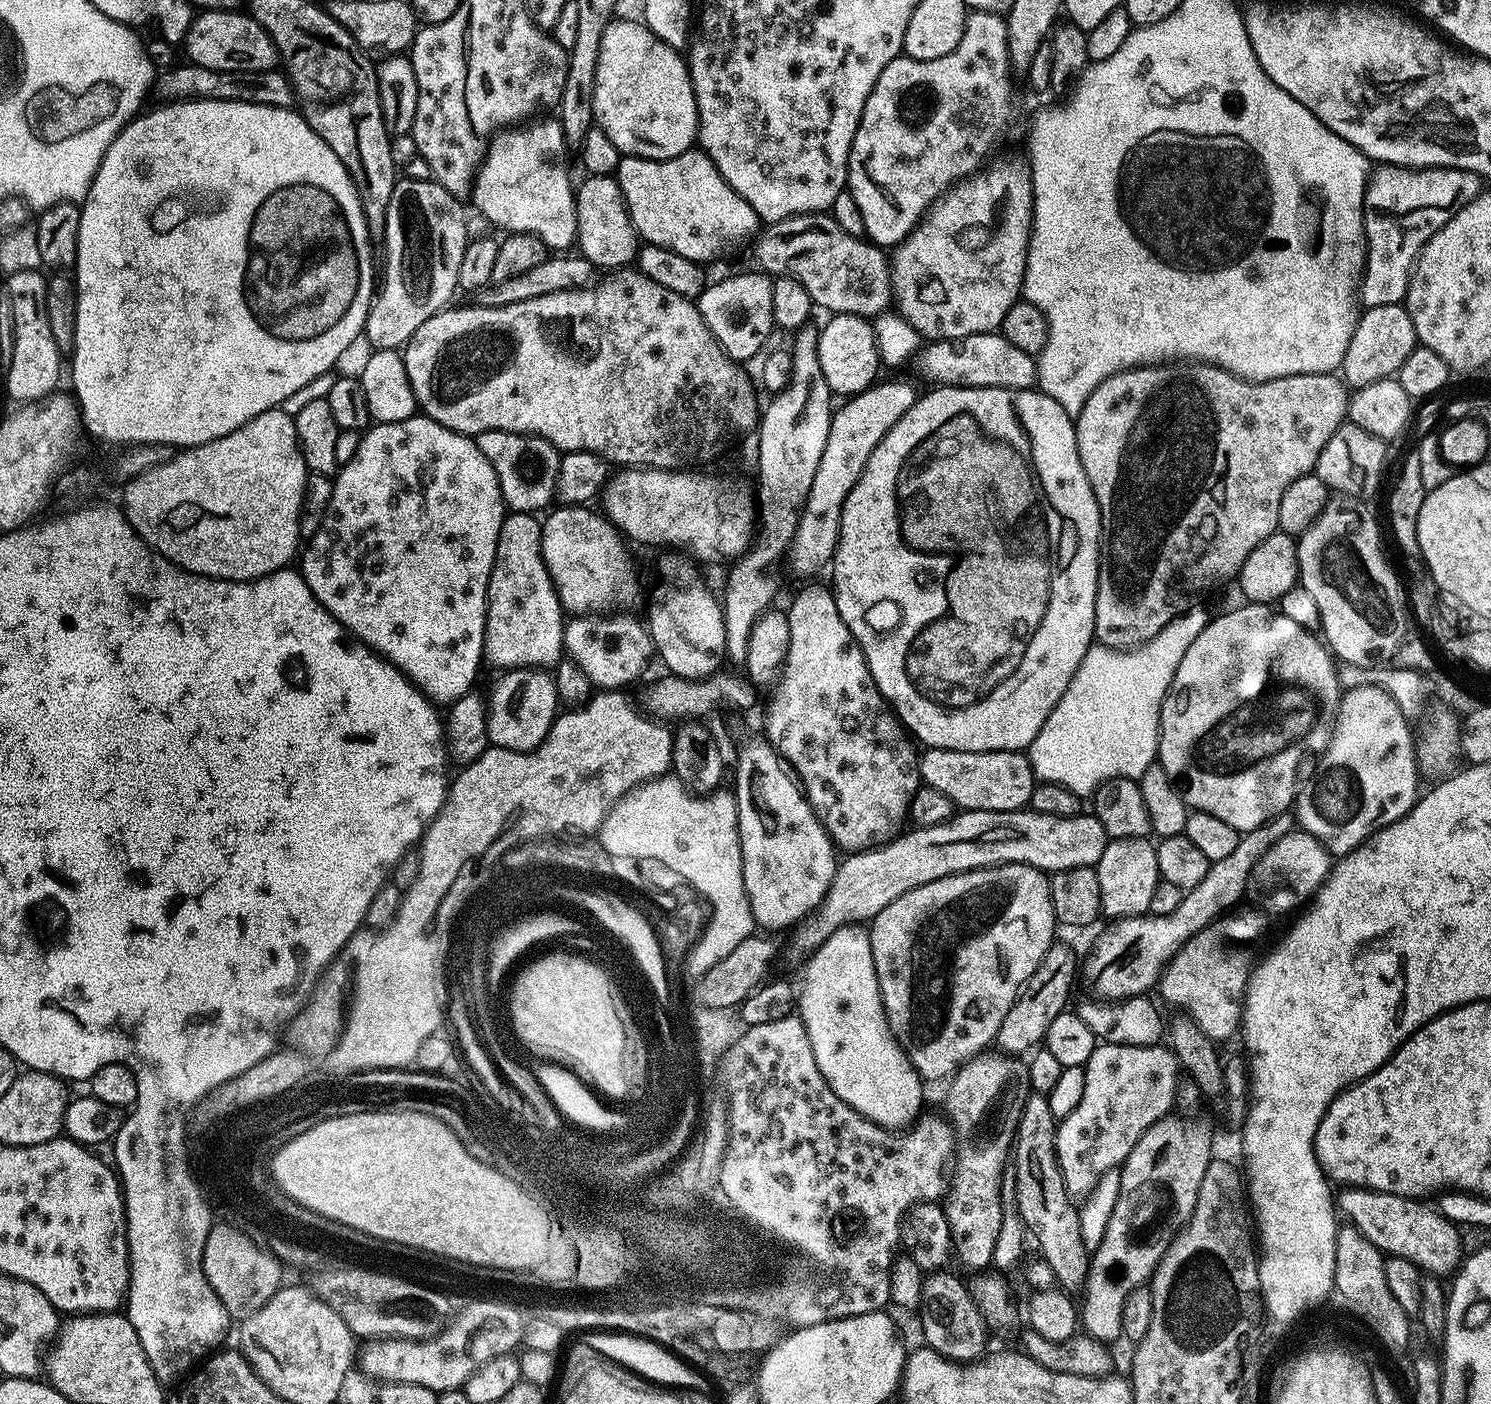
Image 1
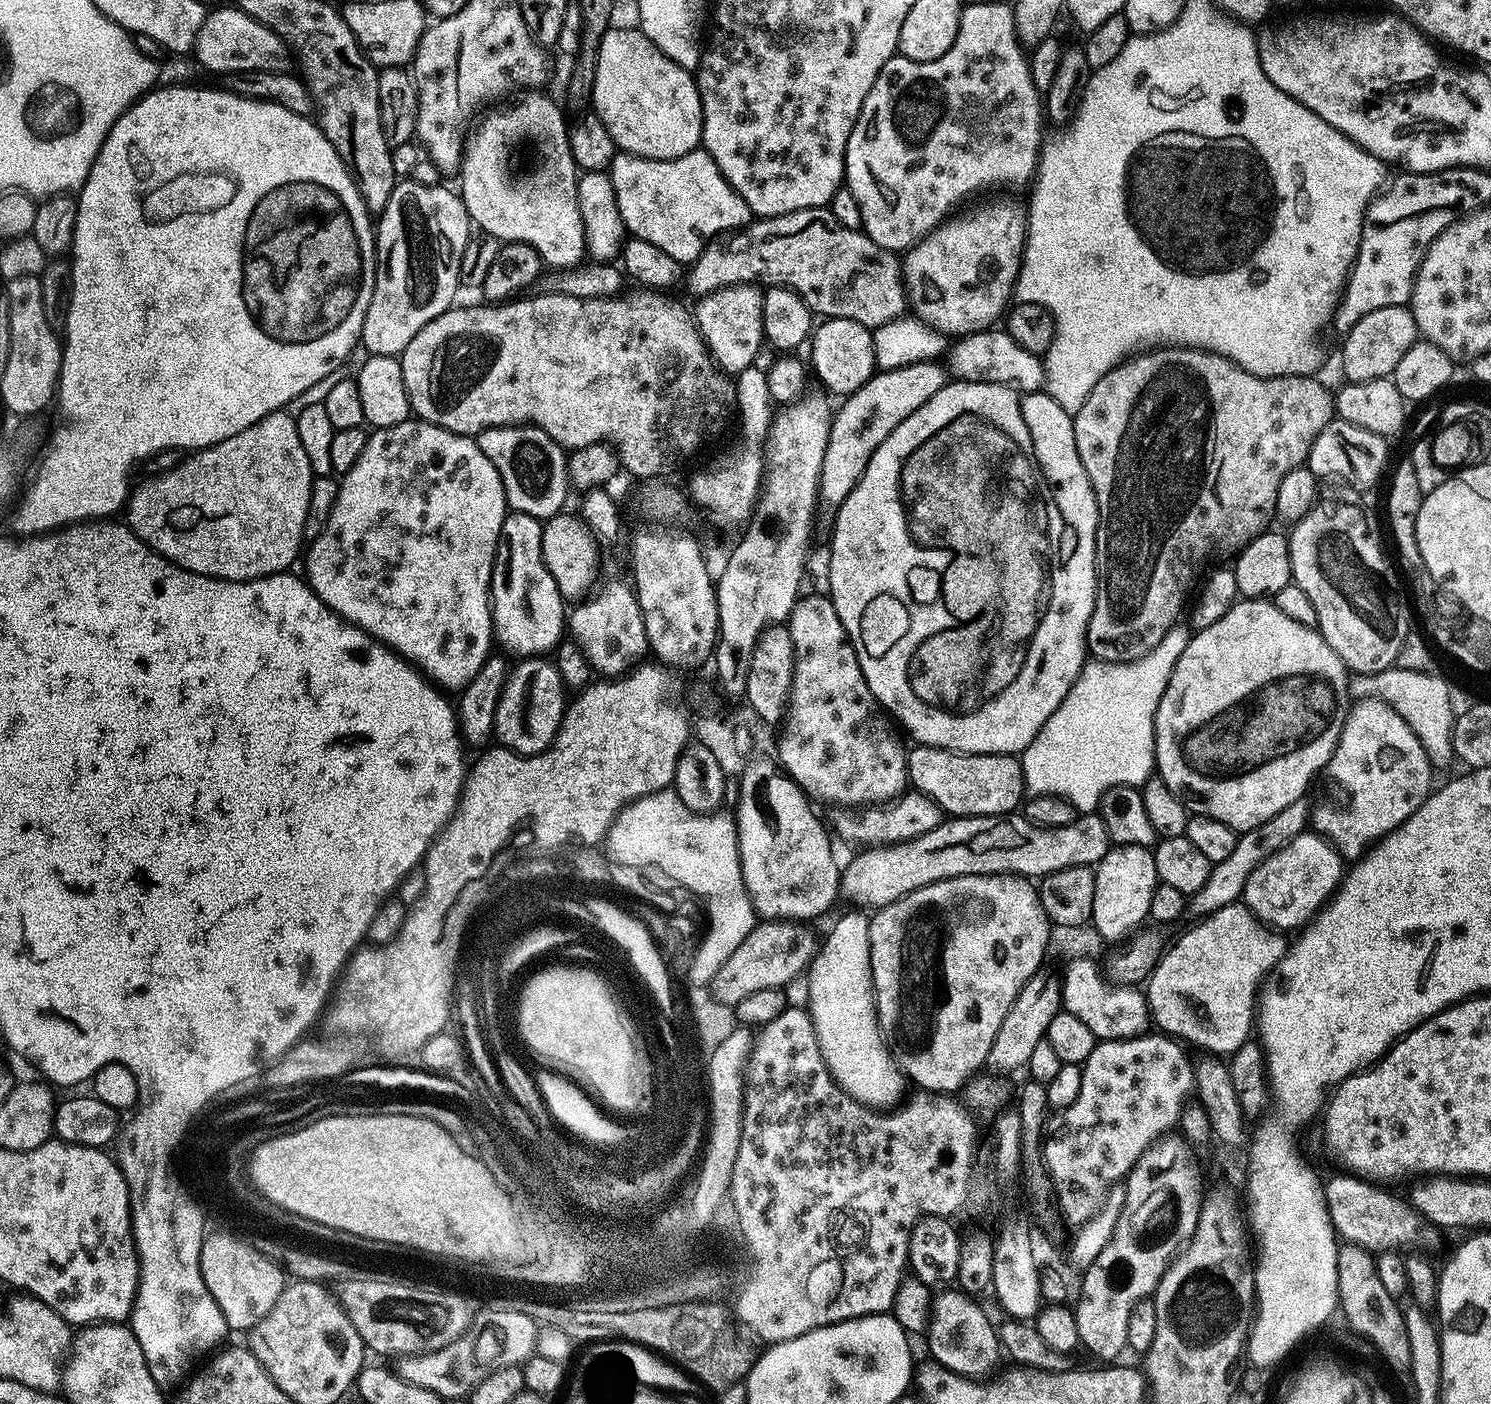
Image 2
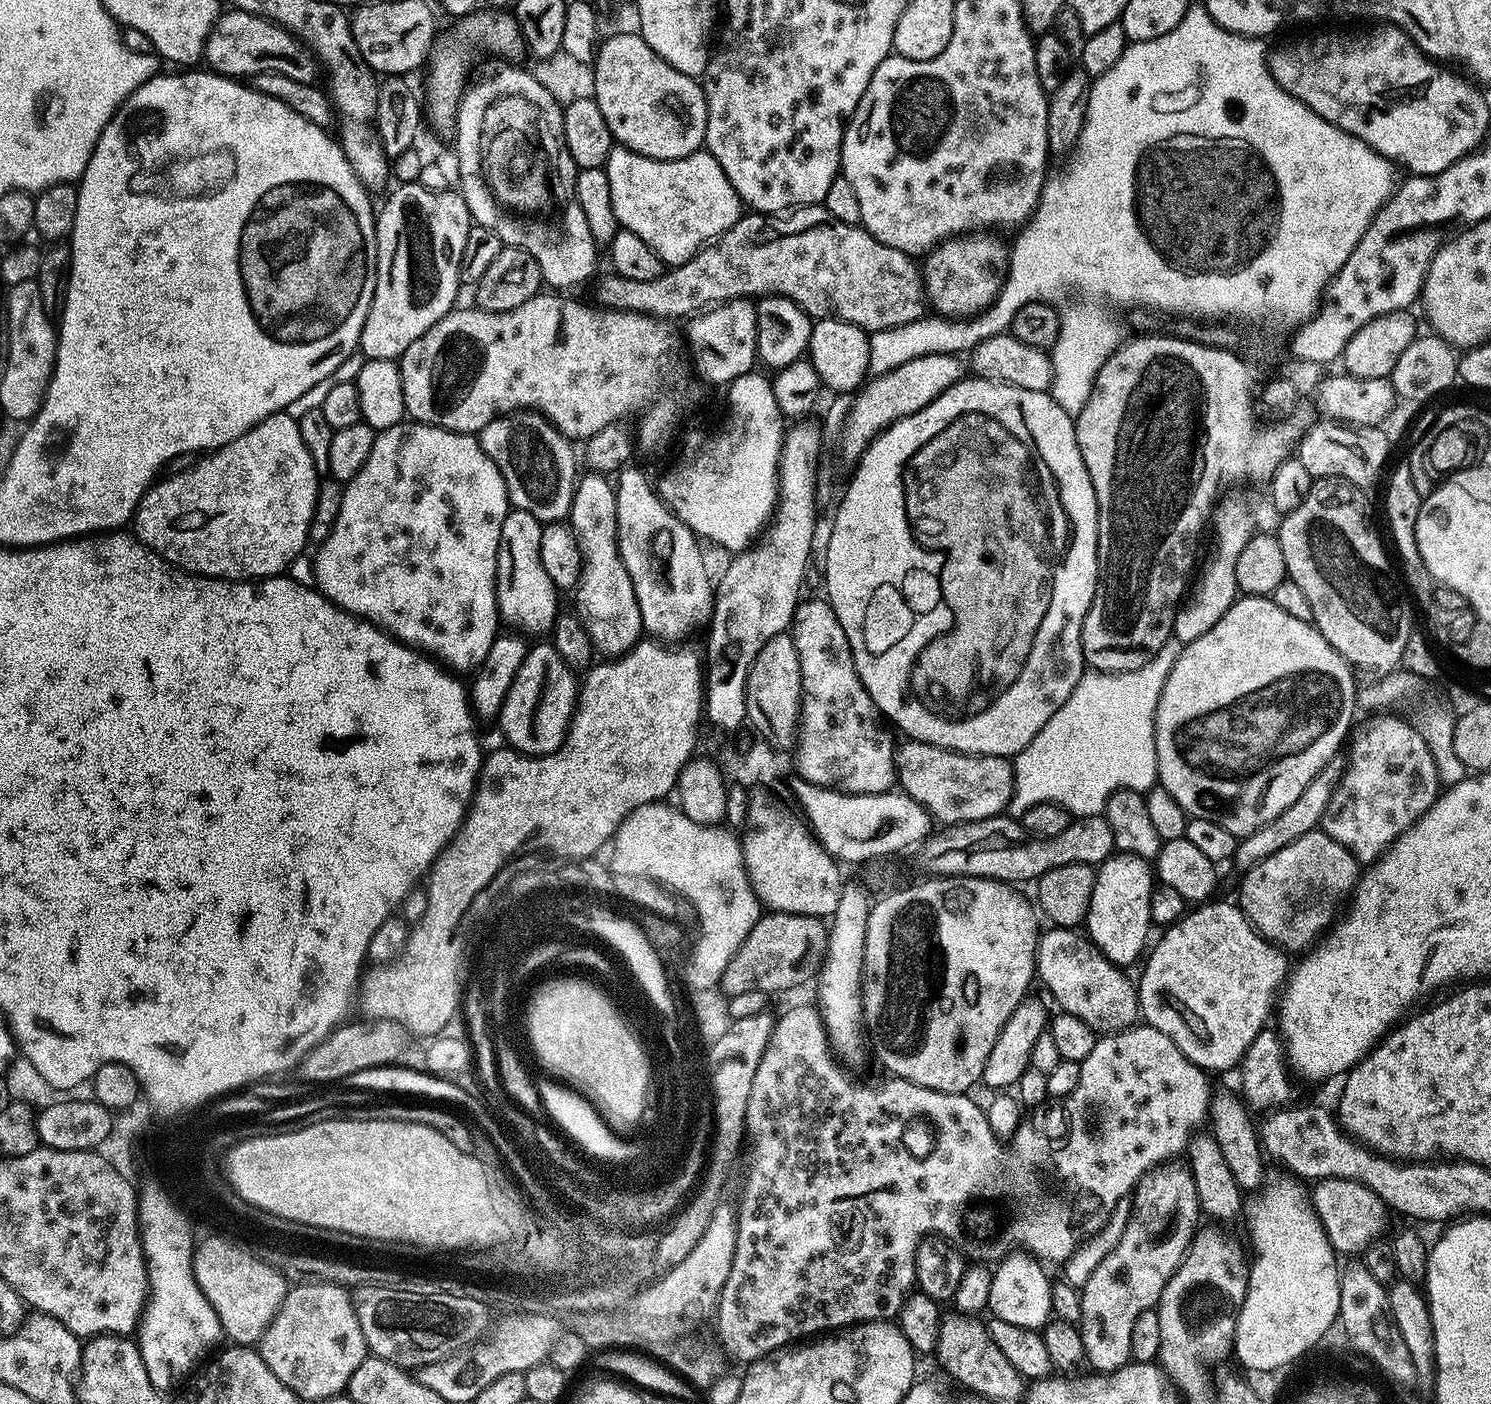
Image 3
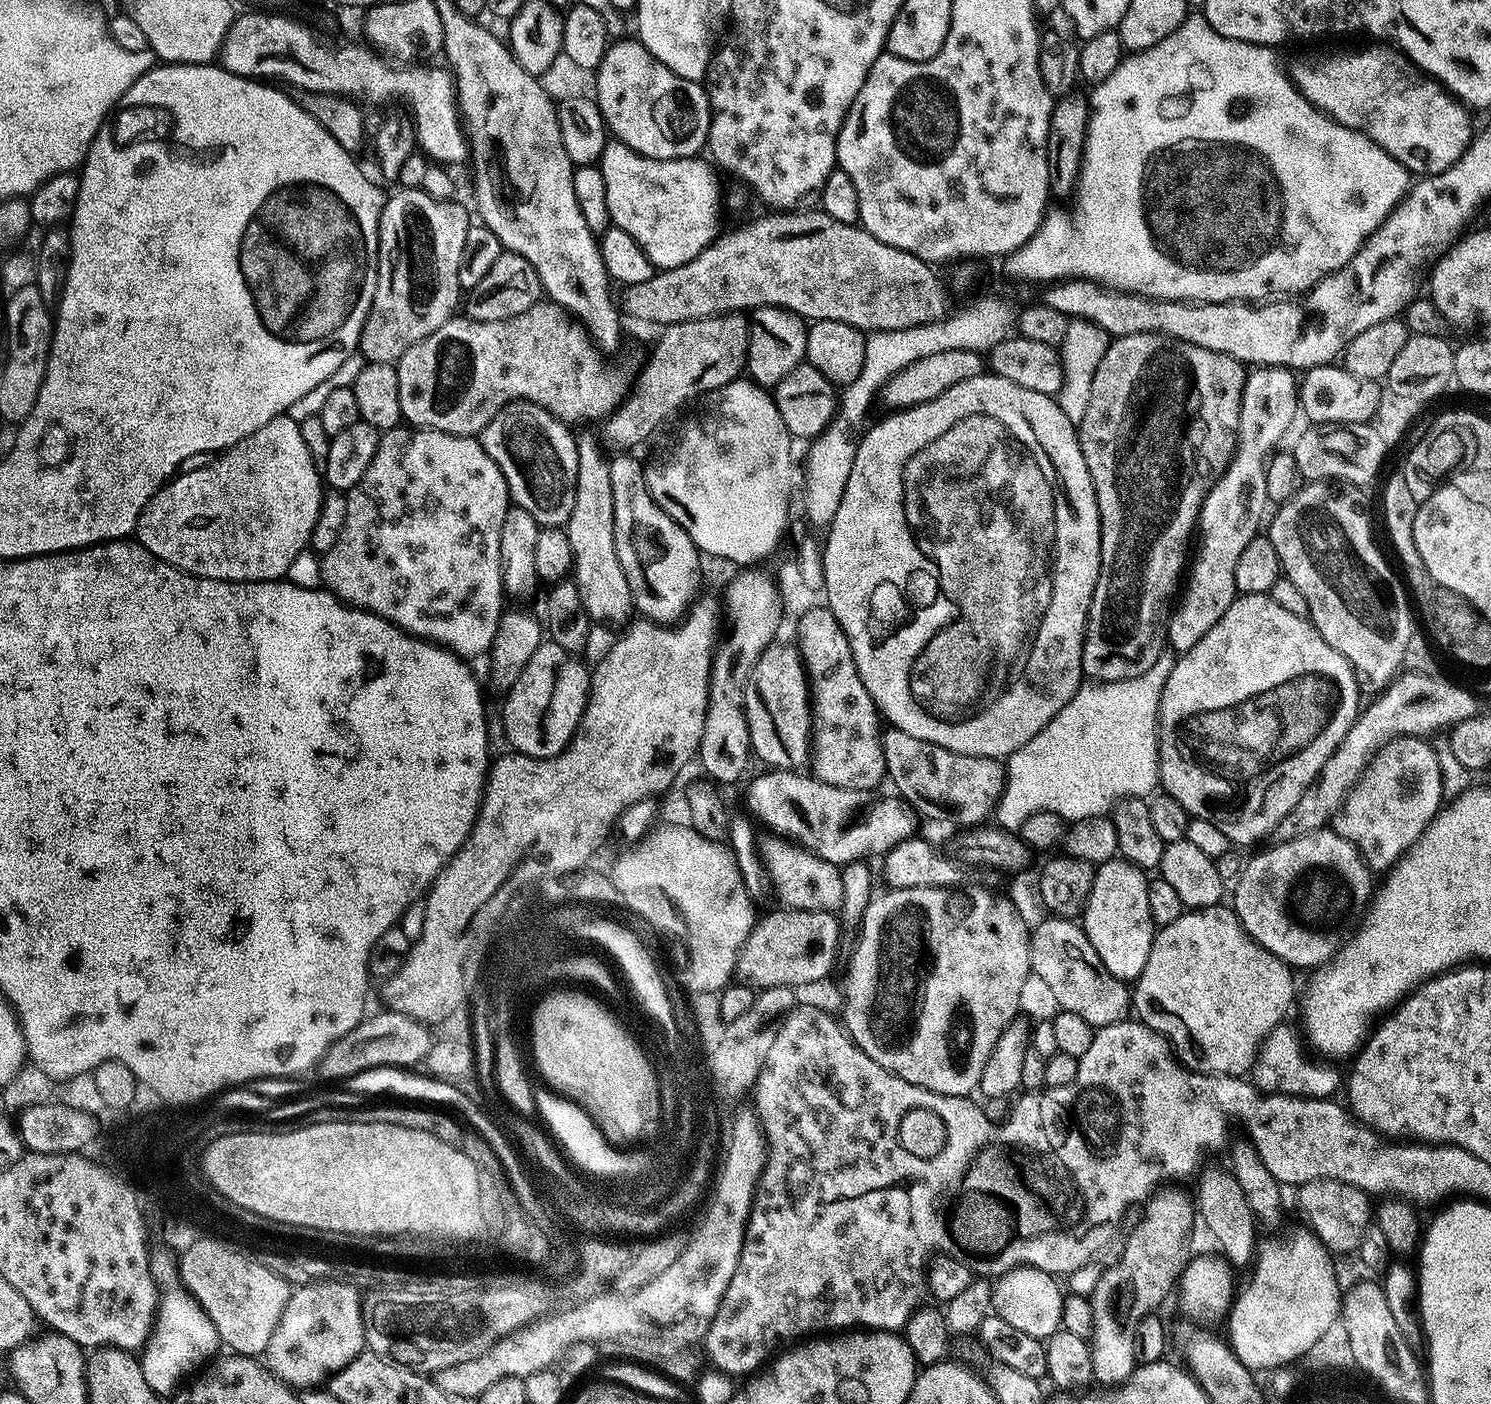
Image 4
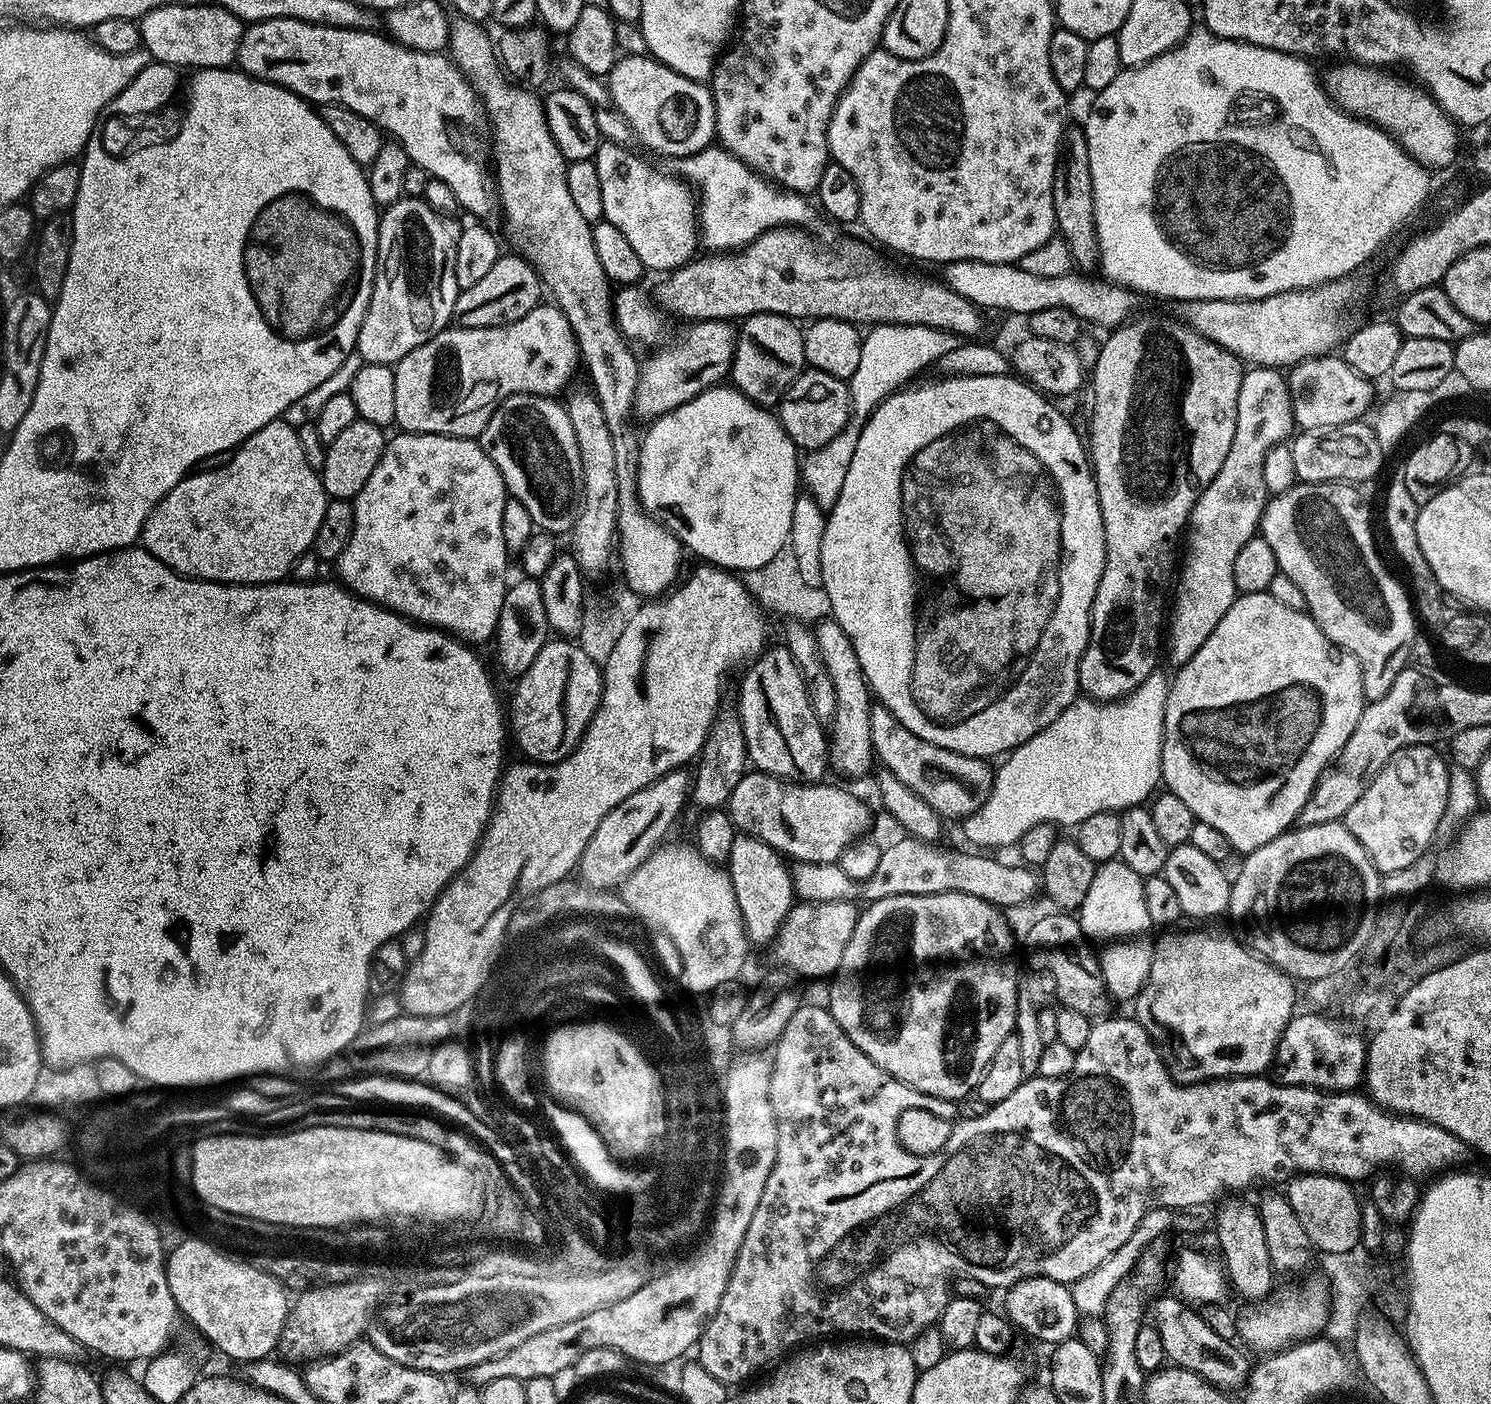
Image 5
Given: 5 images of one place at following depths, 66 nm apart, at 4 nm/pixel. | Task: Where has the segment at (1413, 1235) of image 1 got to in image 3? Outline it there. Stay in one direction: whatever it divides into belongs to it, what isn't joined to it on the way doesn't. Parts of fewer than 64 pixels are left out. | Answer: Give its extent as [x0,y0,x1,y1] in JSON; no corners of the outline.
[1312,1180,1389,1253]

